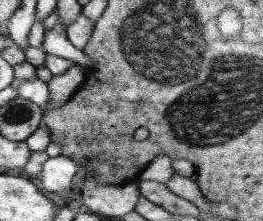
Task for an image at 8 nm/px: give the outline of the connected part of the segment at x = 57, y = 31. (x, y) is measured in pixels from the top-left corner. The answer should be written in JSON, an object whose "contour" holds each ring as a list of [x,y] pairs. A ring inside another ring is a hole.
{"contour":[[[61,20],[52,29],[45,32],[42,47],[47,55],[56,55],[68,59],[71,63],[79,64],[81,67],[90,68],[94,61],[83,50],[75,47],[66,34],[66,27]]]}

